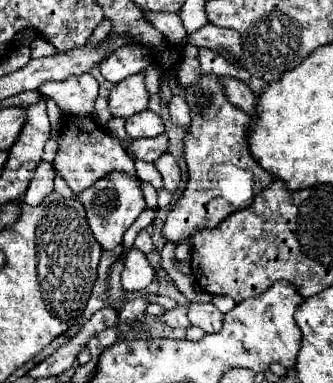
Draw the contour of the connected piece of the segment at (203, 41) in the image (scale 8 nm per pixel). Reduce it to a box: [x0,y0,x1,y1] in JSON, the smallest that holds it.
[188,23,242,59]

